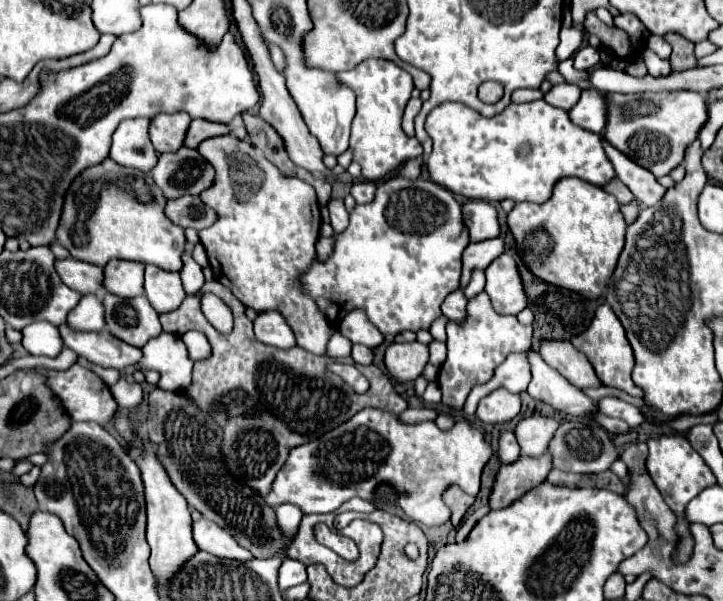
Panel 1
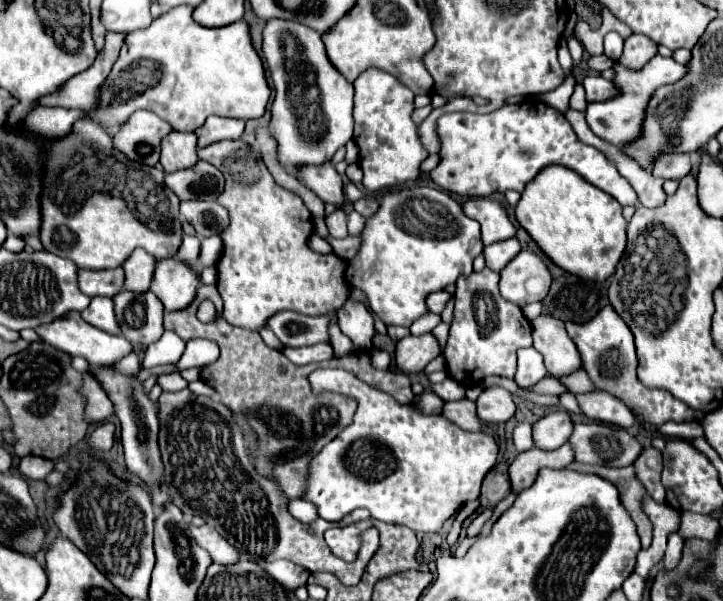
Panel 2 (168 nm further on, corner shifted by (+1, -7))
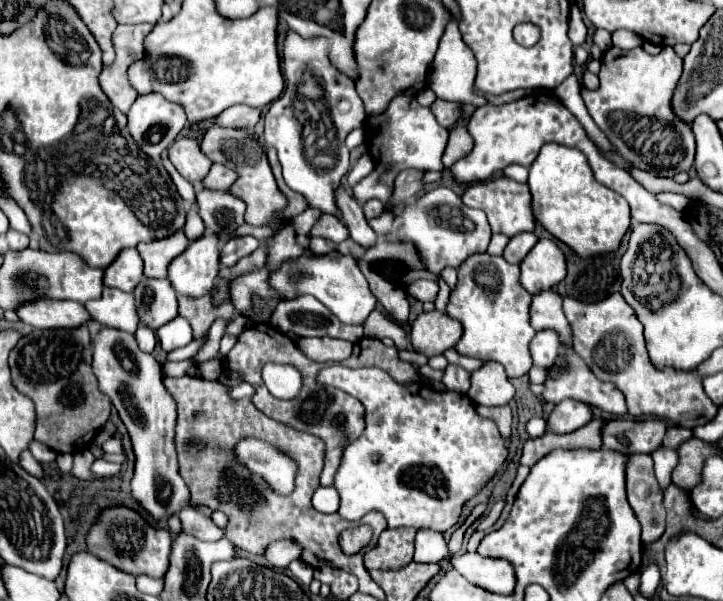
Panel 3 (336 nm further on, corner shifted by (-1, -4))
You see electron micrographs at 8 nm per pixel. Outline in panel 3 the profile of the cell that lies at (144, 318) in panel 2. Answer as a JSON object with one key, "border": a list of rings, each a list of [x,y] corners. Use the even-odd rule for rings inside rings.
{"border":[[[144,278],[134,288],[134,300],[140,324],[158,330],[160,326],[168,324],[178,314],[176,292],[170,288],[170,282],[164,280],[150,280]]]}

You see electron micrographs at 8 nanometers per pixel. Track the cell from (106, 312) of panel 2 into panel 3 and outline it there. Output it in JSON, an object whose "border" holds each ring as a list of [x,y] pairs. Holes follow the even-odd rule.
{"border":[[[104,288],[98,300],[90,300],[84,304],[90,316],[102,326],[136,332],[138,316],[134,316],[134,296],[116,288]]]}

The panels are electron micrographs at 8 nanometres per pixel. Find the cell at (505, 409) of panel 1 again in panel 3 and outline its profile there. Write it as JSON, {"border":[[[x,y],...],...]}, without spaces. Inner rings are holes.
{"border":[[[486,362],[480,370],[472,372],[468,398],[482,406],[504,406],[514,398],[514,386],[498,362]]]}

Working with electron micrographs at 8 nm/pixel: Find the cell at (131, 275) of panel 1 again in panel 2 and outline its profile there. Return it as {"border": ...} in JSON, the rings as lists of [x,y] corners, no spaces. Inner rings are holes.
{"border":[[[136,249],[122,265],[126,271],[124,289],[138,291],[138,293],[148,291],[154,275],[154,265],[156,259],[152,259],[152,255],[148,255],[144,249]]]}

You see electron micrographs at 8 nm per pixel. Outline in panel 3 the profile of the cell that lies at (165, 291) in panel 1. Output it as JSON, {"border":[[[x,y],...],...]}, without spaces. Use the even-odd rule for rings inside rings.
{"border":[[[206,232],[170,262],[168,280],[176,294],[198,298],[216,284],[218,268],[218,240],[212,232]]]}

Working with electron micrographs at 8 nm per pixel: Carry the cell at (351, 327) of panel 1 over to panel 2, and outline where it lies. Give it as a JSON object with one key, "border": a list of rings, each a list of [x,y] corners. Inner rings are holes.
{"border":[[[346,301],[344,307],[336,311],[338,327],[342,333],[346,333],[356,349],[370,349],[372,337],[374,337],[374,319],[368,313],[368,309],[362,303]]]}

